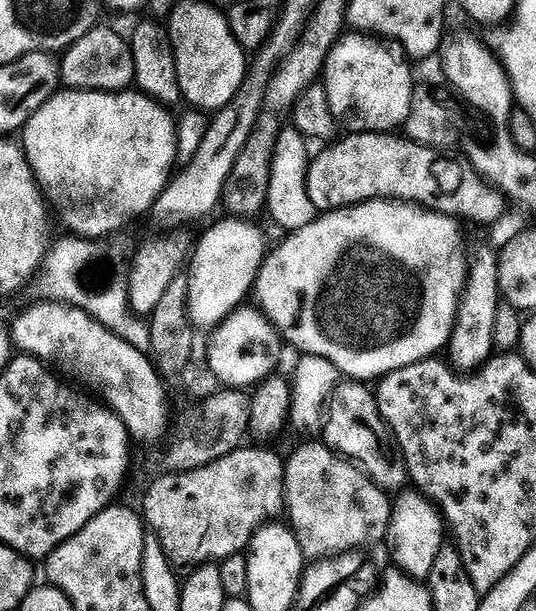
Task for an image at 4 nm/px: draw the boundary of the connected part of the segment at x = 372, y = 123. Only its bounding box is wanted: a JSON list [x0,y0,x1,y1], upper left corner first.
[321,32,417,134]

